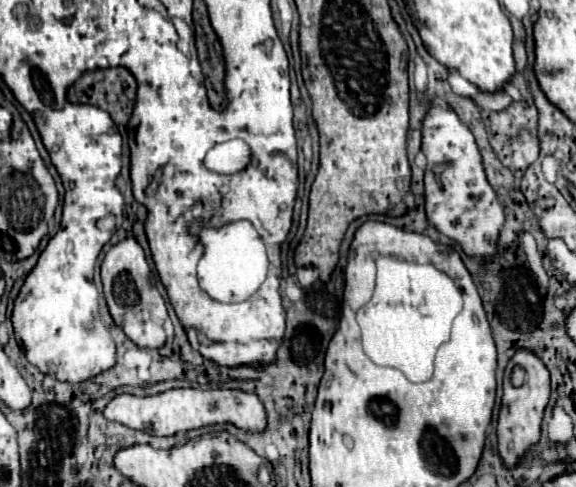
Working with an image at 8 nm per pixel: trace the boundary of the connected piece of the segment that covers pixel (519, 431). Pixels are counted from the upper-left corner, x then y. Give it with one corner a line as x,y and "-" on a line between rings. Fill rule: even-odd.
517,351
513,359
509,361
505,369
505,379
503,379
503,403
499,411
499,425
497,425
497,437
499,437
499,455
505,463
505,467
513,469
519,465
523,455
527,453
529,447
533,447
539,441
541,435
541,419
543,411
549,401
549,371
543,365
539,357
535,357
529,351
-
515,367
525,369
525,383
521,387
511,385
511,371

